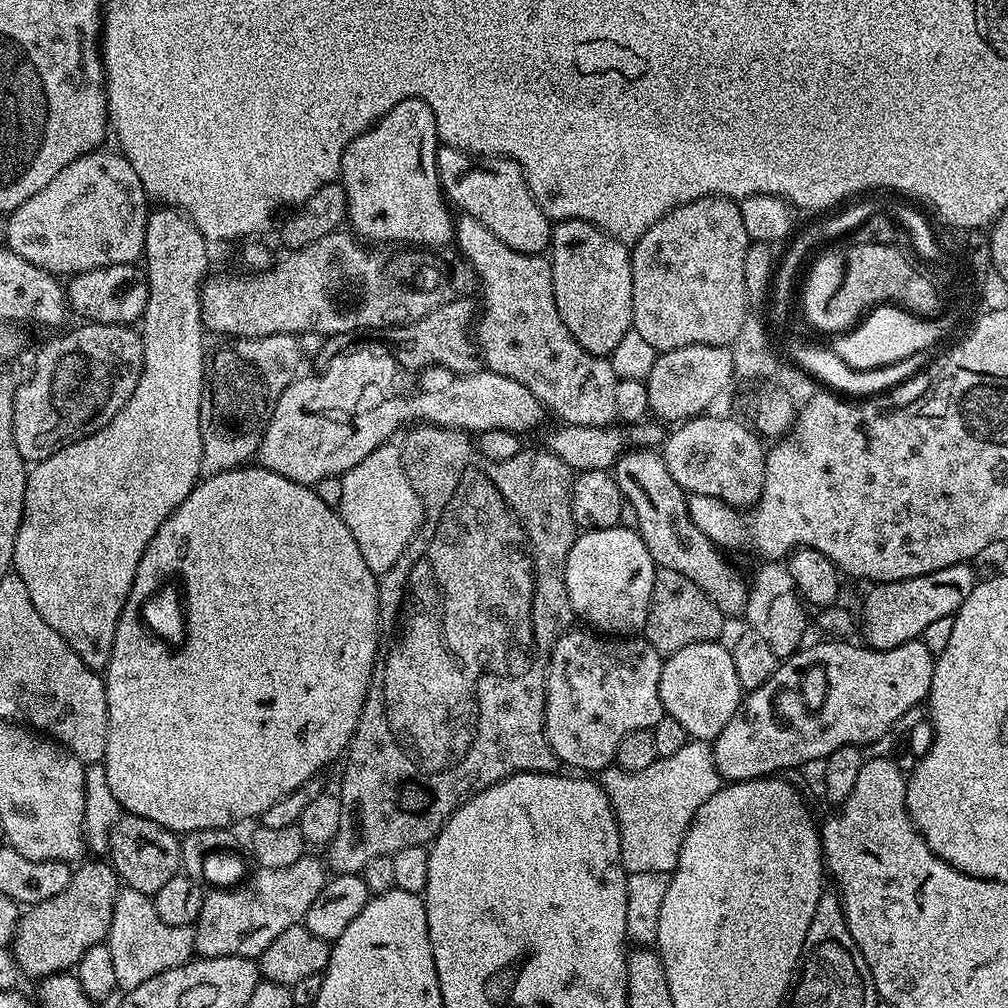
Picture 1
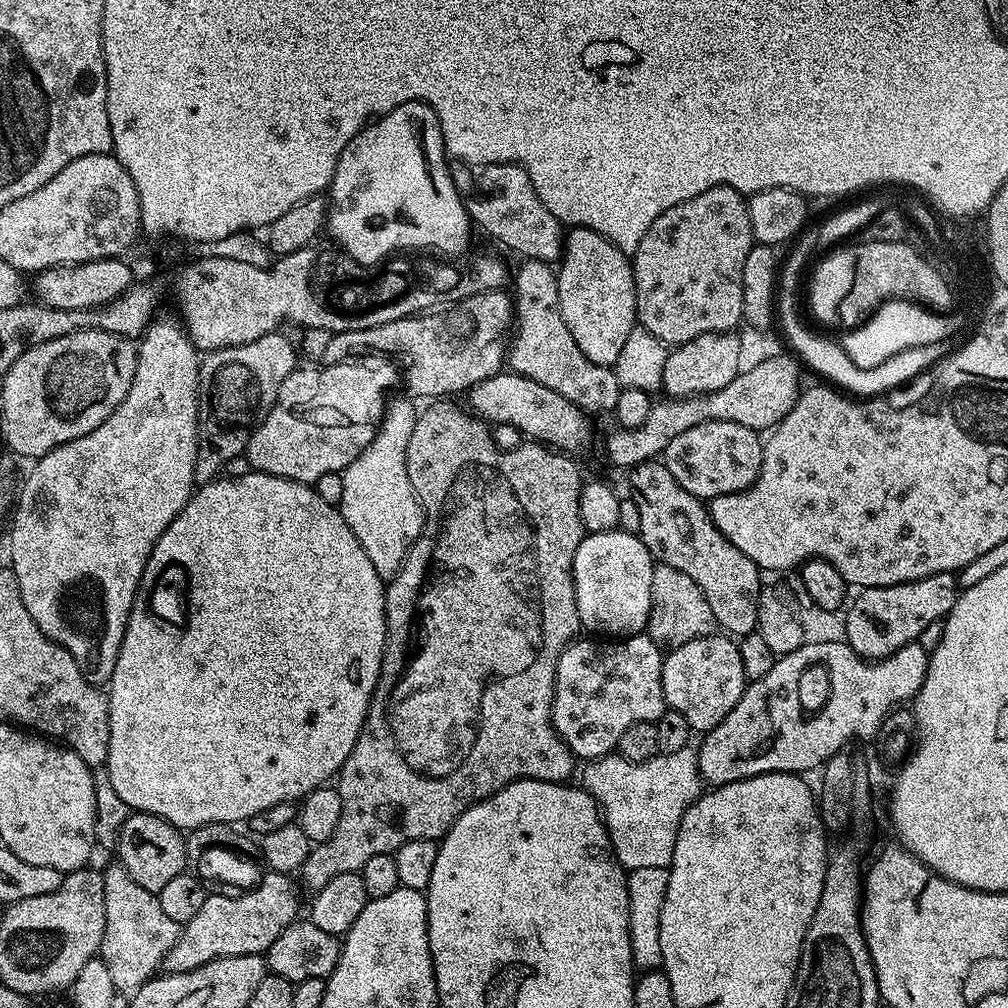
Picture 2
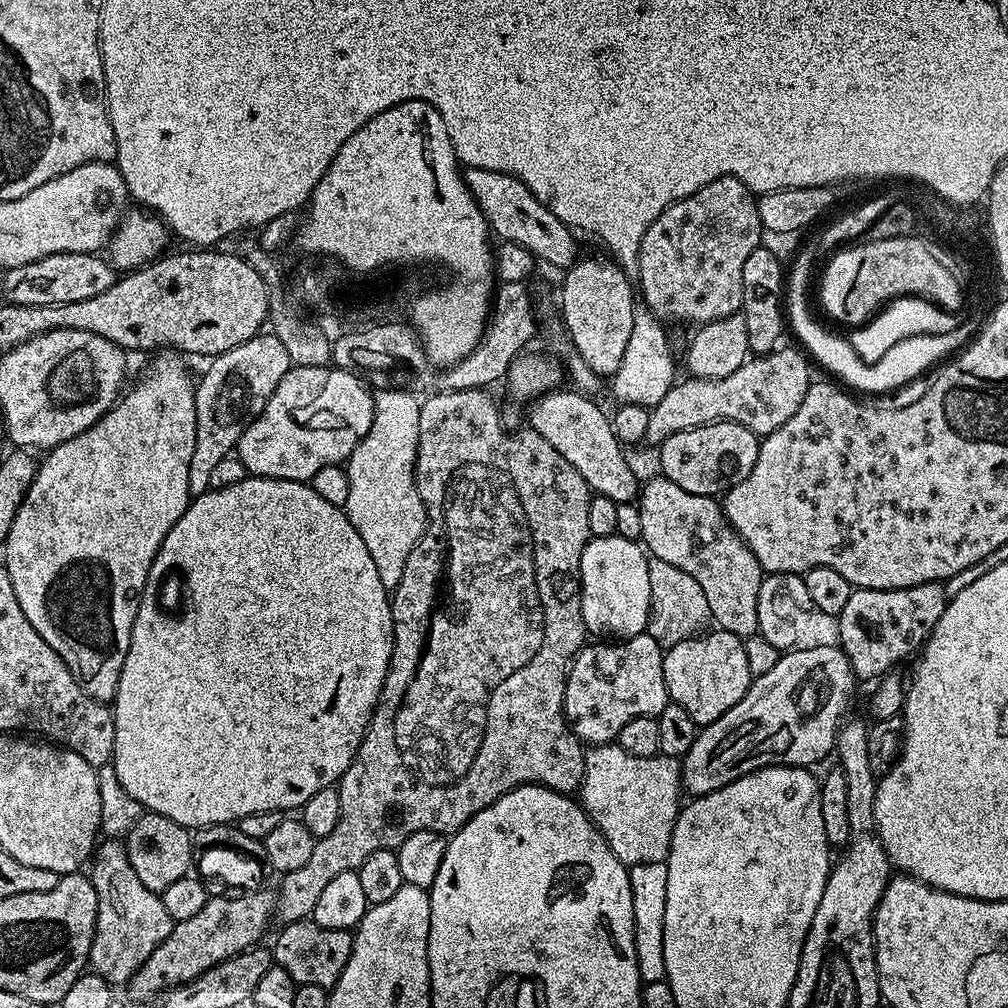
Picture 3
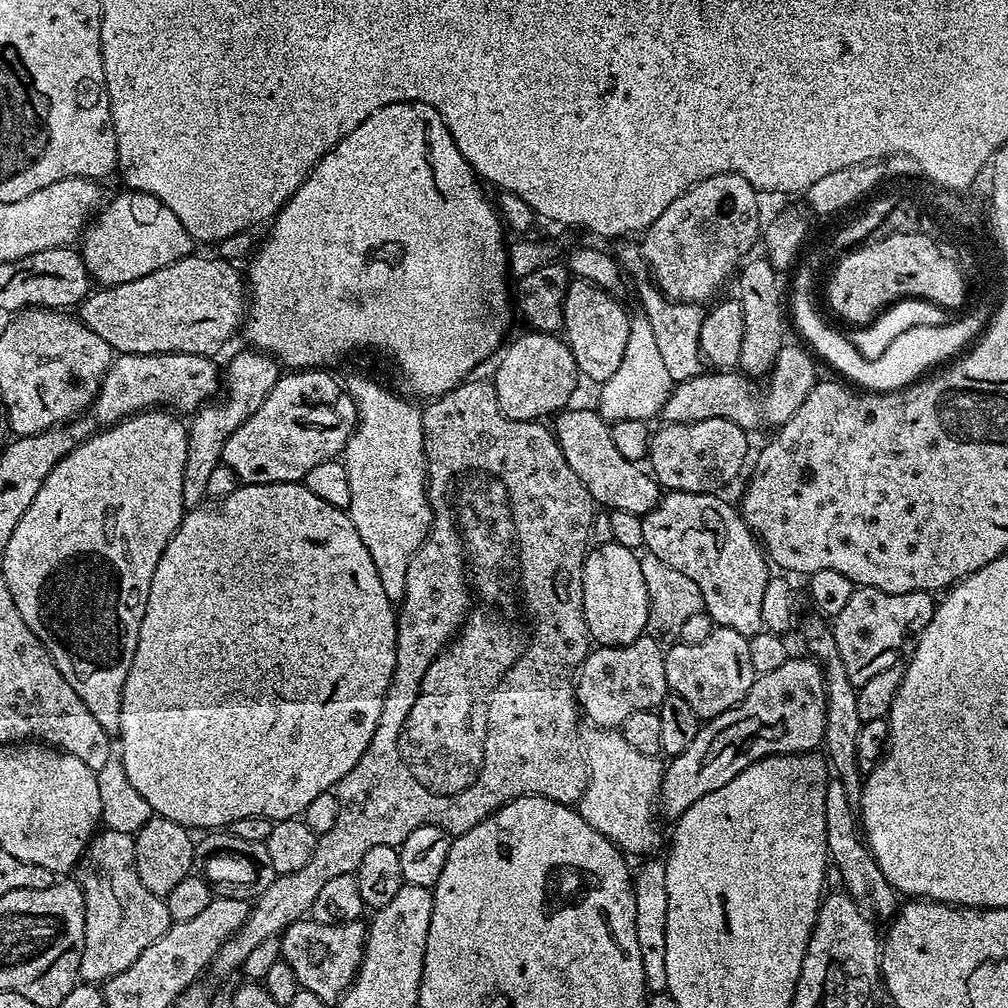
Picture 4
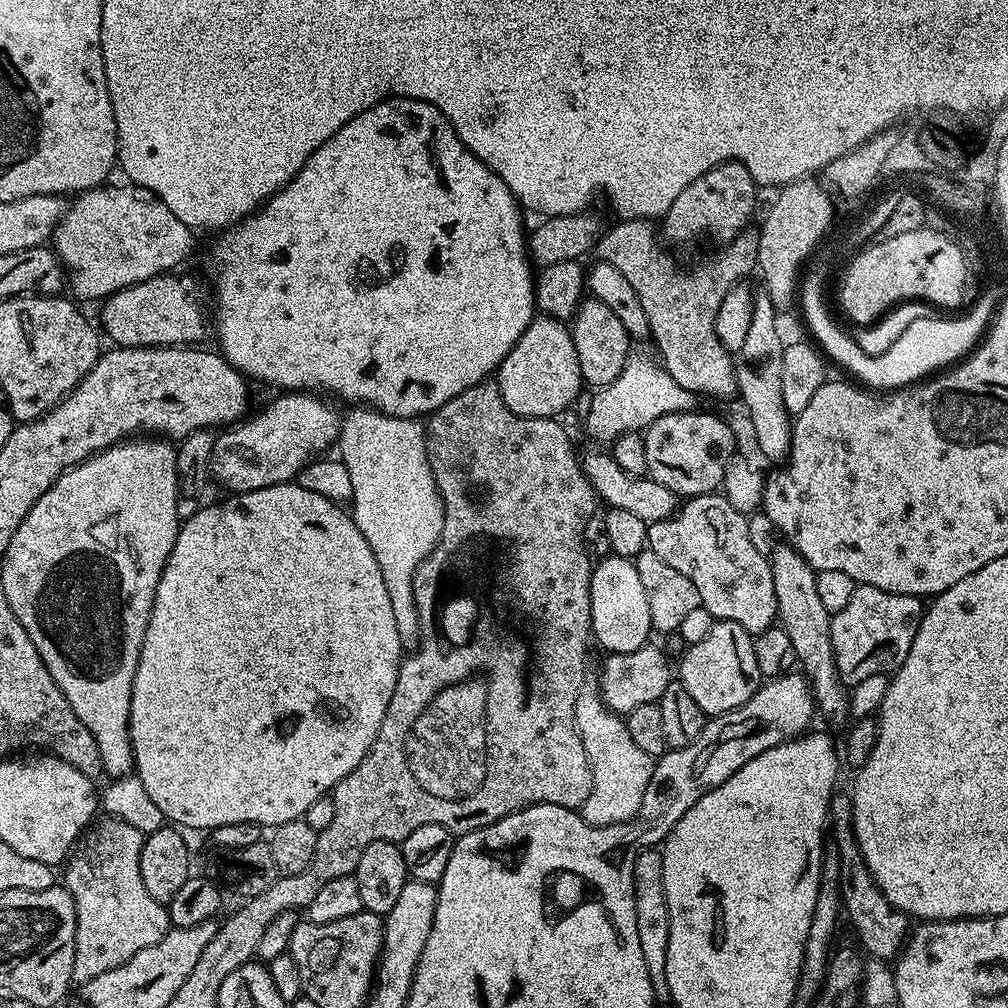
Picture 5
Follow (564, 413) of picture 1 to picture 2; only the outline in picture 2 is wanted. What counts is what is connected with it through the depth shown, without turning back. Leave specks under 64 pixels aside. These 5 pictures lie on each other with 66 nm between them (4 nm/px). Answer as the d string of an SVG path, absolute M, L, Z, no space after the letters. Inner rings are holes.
M529 259L521 264L514 272L514 331L506 348L507 367L554 390L554 394L562 394L562 398L589 414L615 409L622 387L620 379L612 368L590 362L578 350L578 342L574 342L566 322L562 322L553 265Z

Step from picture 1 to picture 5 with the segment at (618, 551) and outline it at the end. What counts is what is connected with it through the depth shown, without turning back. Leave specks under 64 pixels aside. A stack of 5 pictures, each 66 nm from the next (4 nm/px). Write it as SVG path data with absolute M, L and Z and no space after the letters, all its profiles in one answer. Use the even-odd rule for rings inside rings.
M611 554L595 561L590 578L590 618L592 636L595 643L597 640L605 648L605 653L638 650L649 643L653 635L650 606L636 565L629 557Z

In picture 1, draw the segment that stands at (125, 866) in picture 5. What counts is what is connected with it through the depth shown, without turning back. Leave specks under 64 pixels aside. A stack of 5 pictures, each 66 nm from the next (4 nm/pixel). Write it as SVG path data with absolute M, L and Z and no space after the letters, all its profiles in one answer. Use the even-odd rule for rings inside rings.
M124 886L116 894L106 943L114 961L117 989L127 990L142 986L142 982L146 982L146 978L154 978L154 974L162 974L193 959L196 929L192 926L166 926L166 922L158 918L153 897Z

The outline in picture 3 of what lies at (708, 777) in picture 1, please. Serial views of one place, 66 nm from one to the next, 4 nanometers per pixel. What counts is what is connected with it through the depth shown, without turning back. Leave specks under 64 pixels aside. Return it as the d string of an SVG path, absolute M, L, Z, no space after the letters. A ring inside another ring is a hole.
M615 742L585 751L579 803L624 865L667 861L676 816L682 807L680 766L681 761L675 756L634 758Z

